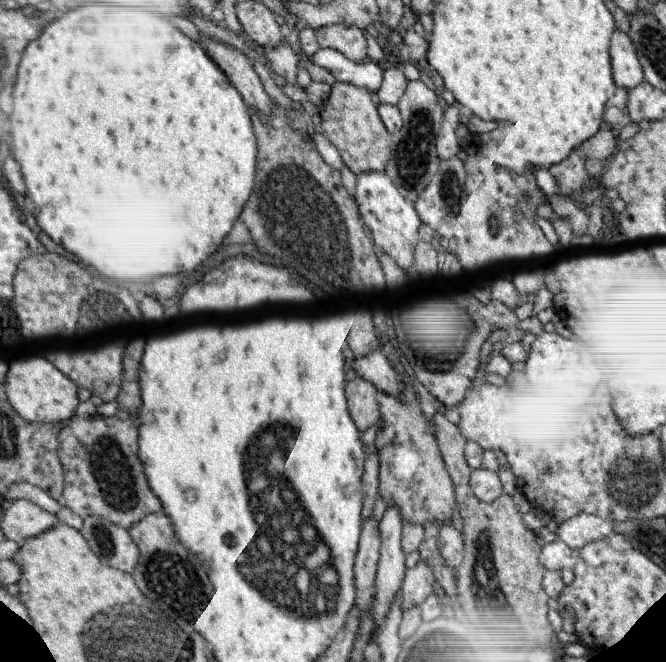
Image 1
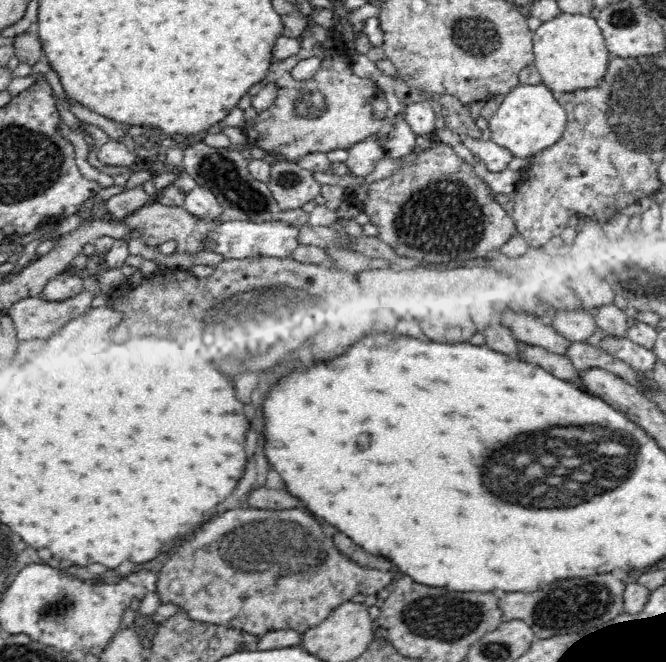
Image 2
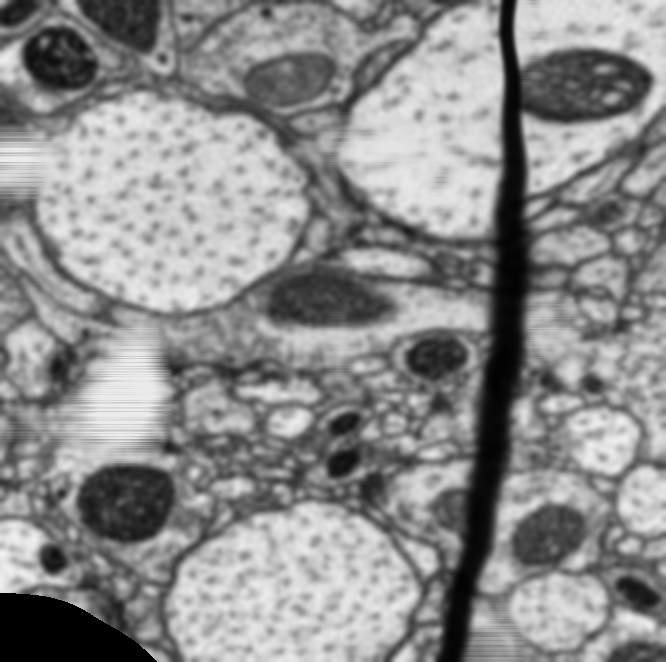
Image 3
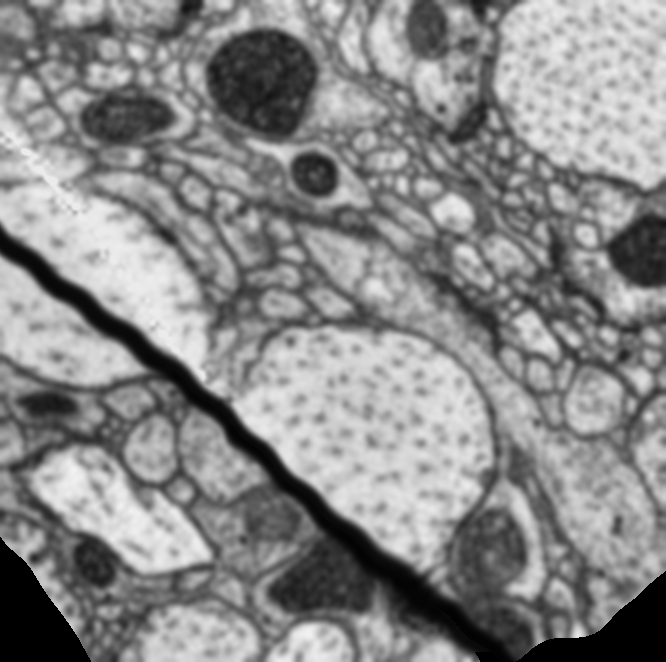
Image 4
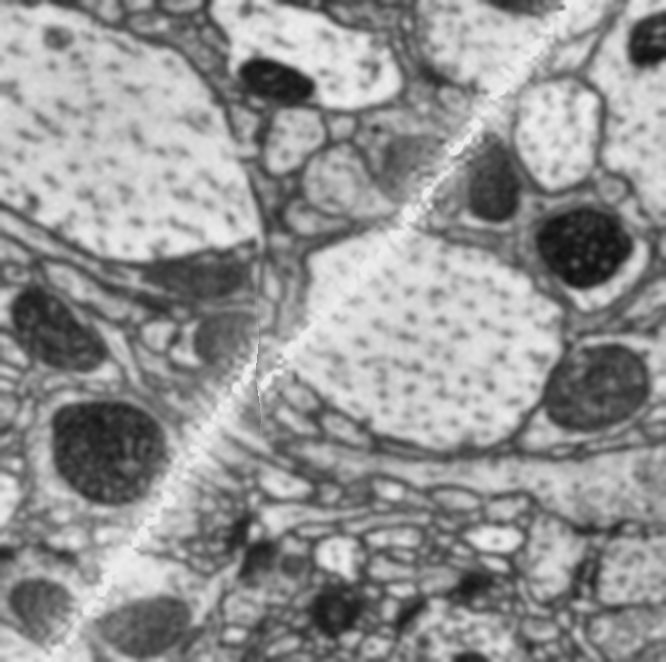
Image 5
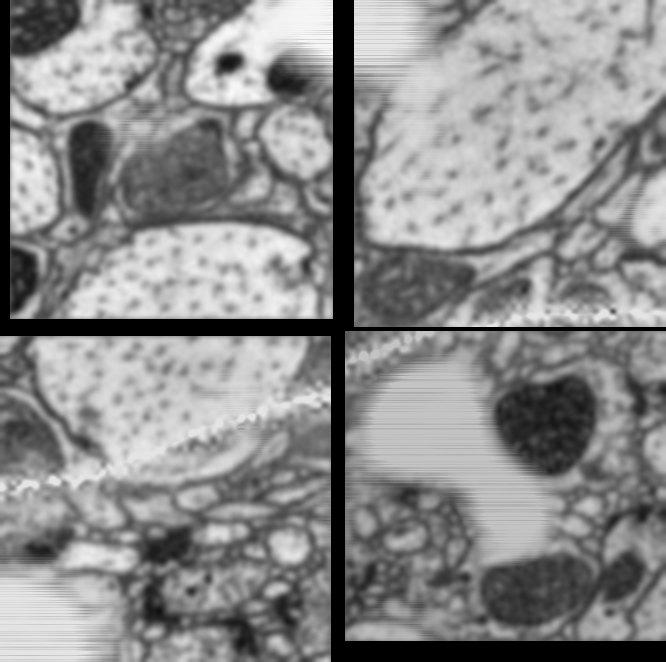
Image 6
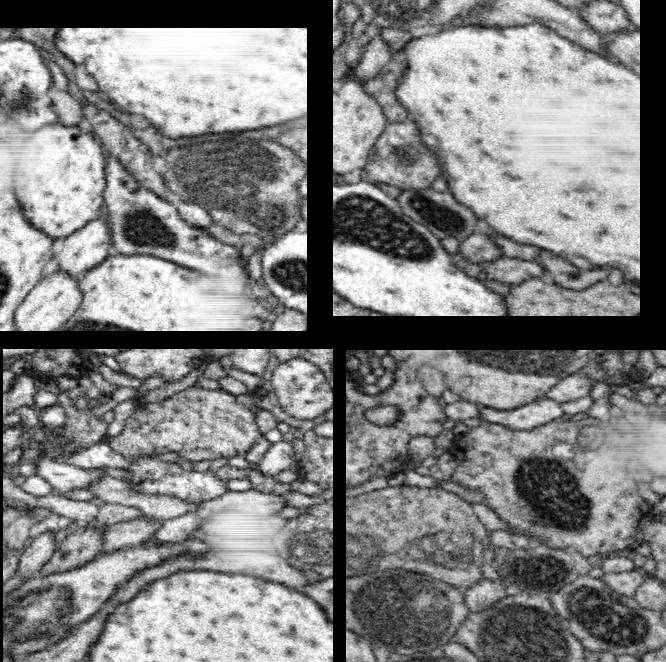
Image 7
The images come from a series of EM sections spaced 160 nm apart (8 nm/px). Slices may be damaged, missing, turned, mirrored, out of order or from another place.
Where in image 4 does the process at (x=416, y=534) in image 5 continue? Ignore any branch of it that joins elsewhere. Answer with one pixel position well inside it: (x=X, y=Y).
(x=466, y=258)

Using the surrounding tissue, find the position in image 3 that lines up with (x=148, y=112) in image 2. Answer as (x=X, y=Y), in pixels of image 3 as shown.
(x=275, y=521)

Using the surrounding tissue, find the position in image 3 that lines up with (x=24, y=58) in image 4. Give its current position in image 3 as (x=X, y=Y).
(x=664, y=256)

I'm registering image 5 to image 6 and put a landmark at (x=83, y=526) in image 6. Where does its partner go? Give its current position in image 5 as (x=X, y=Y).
(x=546, y=498)

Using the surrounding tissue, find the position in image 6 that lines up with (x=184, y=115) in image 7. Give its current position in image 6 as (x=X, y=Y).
(x=163, y=238)

